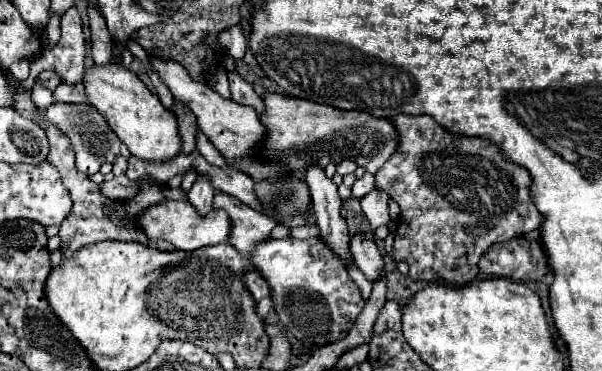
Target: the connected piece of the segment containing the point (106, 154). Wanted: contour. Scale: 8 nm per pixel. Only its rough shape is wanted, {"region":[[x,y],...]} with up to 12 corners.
{"region":[[53,102],[47,118],[91,176],[119,154],[119,138],[89,104]]}

